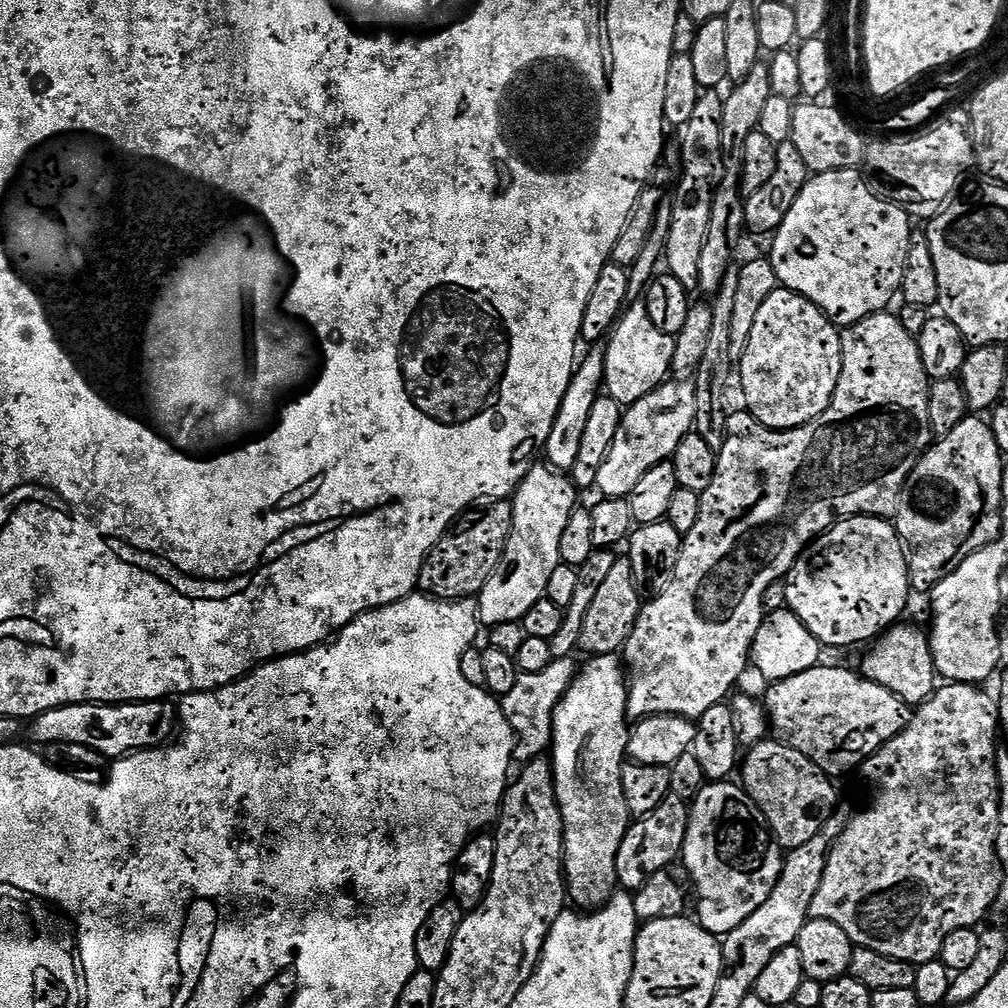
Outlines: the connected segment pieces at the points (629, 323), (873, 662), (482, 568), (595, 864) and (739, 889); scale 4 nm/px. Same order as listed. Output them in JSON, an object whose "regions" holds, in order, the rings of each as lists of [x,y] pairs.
{"regions":[[[[629,303],[606,340],[604,348],[606,395],[614,398],[614,402],[618,402],[621,406],[646,398],[646,394],[650,394],[669,379],[675,345],[673,337],[662,334],[662,330],[658,330],[658,326],[650,322],[650,314],[644,303]]],[[[897,622],[887,632],[871,641],[868,653],[860,660],[858,671],[870,682],[886,686],[905,706],[918,706],[929,700],[938,687],[938,677],[932,651],[928,646],[929,633],[912,624]]],[[[494,500],[483,507],[481,512],[465,512],[430,550],[420,571],[418,588],[423,595],[449,602],[479,597],[486,578],[504,553],[512,529],[512,506],[508,500]]],[[[593,656],[585,661],[553,711],[550,763],[564,823],[566,896],[577,909],[595,910],[604,907],[617,891],[618,846],[622,846],[630,823],[622,790],[630,717],[628,682],[621,657]]],[[[708,782],[704,789],[691,801],[688,814],[686,842],[682,853],[682,864],[688,867],[692,880],[696,883],[696,892],[700,895],[700,916],[698,923],[711,936],[723,938],[737,930],[770,897],[779,880],[780,869],[785,857],[782,849],[769,832],[764,816],[756,804],[739,783]]]]}

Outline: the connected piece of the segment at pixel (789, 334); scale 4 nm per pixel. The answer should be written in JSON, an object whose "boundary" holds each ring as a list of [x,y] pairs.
{"boundary":[[[778,286],[754,318],[754,330],[750,330],[750,342],[746,342],[746,350],[738,360],[738,376],[740,372],[740,388],[744,391],[746,411],[762,426],[783,430],[797,428],[809,424],[834,398],[834,390],[838,386],[838,378],[842,374],[842,346],[840,345],[841,329],[833,324],[822,309],[814,306],[790,289]]]}

